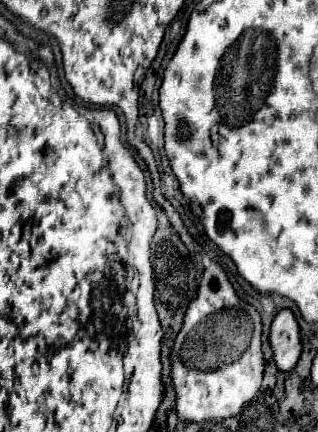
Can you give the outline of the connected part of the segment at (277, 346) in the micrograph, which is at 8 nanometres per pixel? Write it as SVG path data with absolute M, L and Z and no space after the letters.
M282 310L276 314L270 326L268 342L272 348L272 358L274 358L276 368L280 372L290 372L296 366L300 350L302 350L298 324L290 310Z

